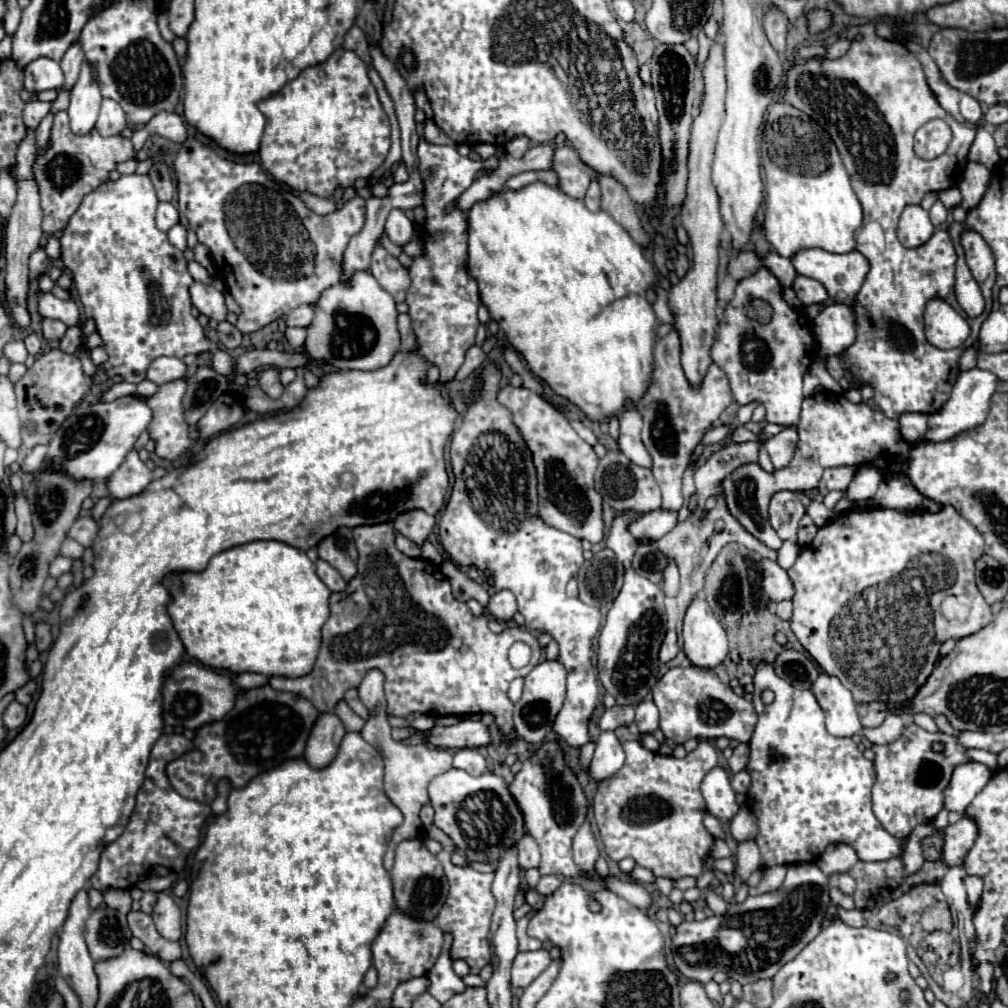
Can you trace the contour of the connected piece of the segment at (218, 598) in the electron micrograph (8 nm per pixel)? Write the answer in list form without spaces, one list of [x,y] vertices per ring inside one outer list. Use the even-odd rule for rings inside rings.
[[[252,541],[240,547],[232,547],[228,551],[218,553],[216,557],[210,559],[206,571],[200,573],[178,573],[178,575],[168,575],[164,579],[164,585],[170,589],[172,593],[172,603],[168,607],[168,613],[172,617],[174,629],[180,635],[186,653],[194,659],[198,659],[200,663],[212,667],[212,669],[226,669],[230,673],[262,673],[268,677],[302,677],[308,675],[316,663],[318,657],[318,647],[322,641],[322,625],[326,623],[328,615],[330,615],[330,589],[320,581],[320,577],[314,571],[314,563],[306,557],[304,551],[298,551],[296,547],[290,547],[282,541]]]

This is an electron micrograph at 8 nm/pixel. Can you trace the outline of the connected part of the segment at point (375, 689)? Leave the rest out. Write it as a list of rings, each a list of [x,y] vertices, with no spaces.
[[[376,669],[368,671],[368,675],[362,679],[362,683],[358,685],[358,693],[360,693],[360,701],[366,705],[366,709],[370,711],[370,719],[366,721],[366,725],[362,727],[360,735],[366,739],[366,743],[370,743],[384,759],[384,767],[386,767],[386,777],[384,777],[384,791],[386,797],[402,811],[404,821],[400,827],[394,829],[392,839],[388,843],[388,853],[384,857],[384,867],[390,871],[392,863],[394,863],[394,849],[400,841],[404,839],[412,839],[416,835],[420,835],[422,823],[420,823],[420,809],[424,803],[428,803],[428,783],[430,779],[434,779],[440,773],[446,773],[452,767],[452,755],[442,749],[442,747],[434,747],[434,745],[404,745],[398,743],[390,737],[390,725],[388,725],[388,713],[386,713],[386,699],[384,699],[384,675]]]

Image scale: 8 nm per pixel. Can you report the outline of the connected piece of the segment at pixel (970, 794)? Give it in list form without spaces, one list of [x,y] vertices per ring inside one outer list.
[[[964,763],[958,765],[952,773],[950,785],[944,791],[944,809],[954,813],[964,813],[972,799],[984,789],[990,781],[990,769],[982,763]]]

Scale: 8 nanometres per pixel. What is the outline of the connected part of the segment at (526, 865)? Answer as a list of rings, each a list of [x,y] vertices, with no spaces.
[[[524,835],[522,843],[518,843],[518,861],[522,869],[530,869],[530,867],[538,867],[540,865],[540,851],[538,845],[534,843],[532,835]]]

